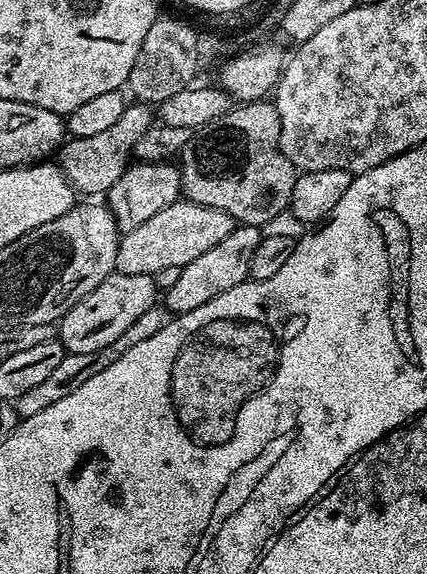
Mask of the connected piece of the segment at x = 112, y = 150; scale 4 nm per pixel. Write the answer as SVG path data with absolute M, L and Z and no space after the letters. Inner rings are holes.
M127 105L124 116L120 116L120 120L105 132L99 132L97 136L80 136L63 141L56 154L56 165L62 169L63 176L79 195L109 195L112 184L116 184L126 167L131 165L136 144L140 144L140 136L148 132L151 124L152 110L149 105Z

